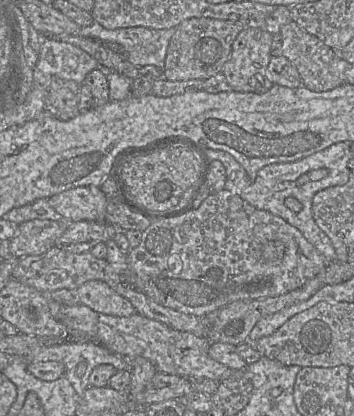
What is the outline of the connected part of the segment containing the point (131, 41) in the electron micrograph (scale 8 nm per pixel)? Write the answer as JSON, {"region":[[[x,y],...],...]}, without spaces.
{"region":[[[94,21],[89,26],[81,26],[78,34],[70,34],[70,35],[79,35],[79,36],[83,36],[83,37],[99,39],[104,42],[117,43],[124,51],[128,61],[131,64],[133,64],[135,66],[153,65],[162,70],[165,65],[165,58],[166,58],[169,41],[170,41],[171,37],[173,36],[175,30],[176,30],[176,27],[172,27],[172,28],[168,28],[168,29],[152,29],[152,28],[141,27],[141,26],[107,29],[107,28],[103,27],[99,22]]]}

